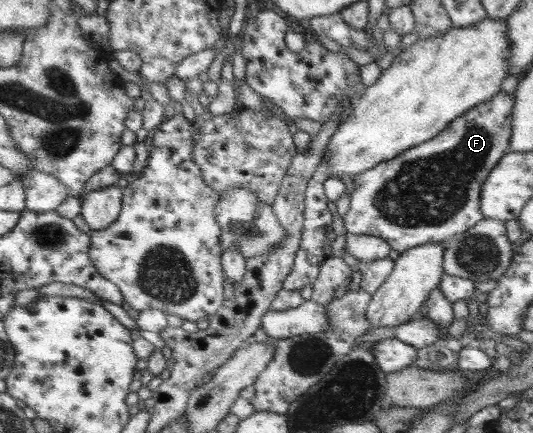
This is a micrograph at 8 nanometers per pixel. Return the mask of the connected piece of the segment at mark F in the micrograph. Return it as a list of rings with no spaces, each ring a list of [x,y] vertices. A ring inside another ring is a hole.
[[[499,90],[490,100],[474,105],[474,108],[450,121],[442,132],[429,141],[407,149],[393,160],[382,161],[374,165],[374,169],[354,177],[350,209],[343,217],[347,235],[372,235],[386,241],[390,249],[402,253],[418,245],[442,244],[455,234],[473,227],[483,218],[479,208],[482,182],[508,151],[512,101],[512,94]]]

